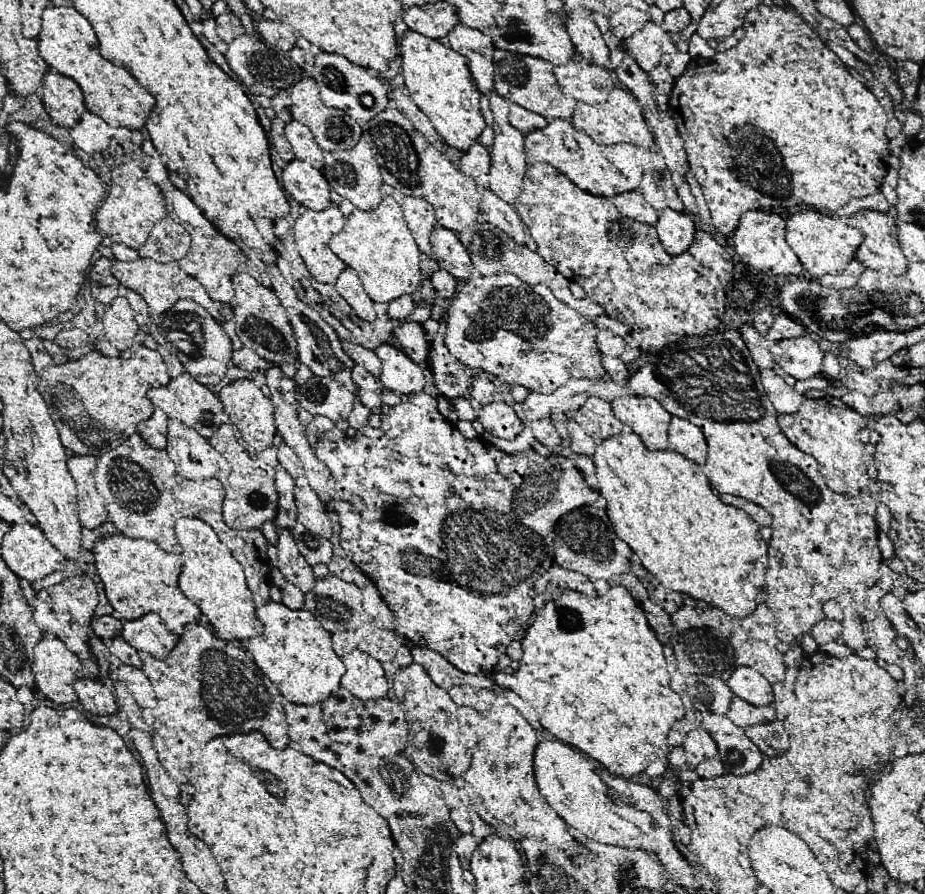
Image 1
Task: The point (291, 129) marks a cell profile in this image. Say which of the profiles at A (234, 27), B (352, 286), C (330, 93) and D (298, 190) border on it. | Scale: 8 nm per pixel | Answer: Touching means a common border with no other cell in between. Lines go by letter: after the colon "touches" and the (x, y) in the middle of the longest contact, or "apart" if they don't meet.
A: apart
B: apart
C: apart
D: touches (307, 164)

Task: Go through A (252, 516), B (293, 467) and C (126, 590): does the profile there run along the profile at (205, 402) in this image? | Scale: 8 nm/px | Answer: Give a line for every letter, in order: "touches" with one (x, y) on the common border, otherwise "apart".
A: touches (216, 430)
B: apart
C: apart

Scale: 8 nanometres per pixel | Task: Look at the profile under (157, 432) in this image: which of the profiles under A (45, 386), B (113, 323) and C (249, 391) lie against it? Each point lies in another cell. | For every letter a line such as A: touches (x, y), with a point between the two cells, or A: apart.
A: touches (141, 421)
B: apart
C: apart

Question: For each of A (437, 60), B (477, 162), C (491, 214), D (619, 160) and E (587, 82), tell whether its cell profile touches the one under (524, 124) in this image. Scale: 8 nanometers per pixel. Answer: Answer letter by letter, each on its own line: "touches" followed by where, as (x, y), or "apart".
A: apart
B: apart
C: apart
D: touches (537, 128)
E: apart

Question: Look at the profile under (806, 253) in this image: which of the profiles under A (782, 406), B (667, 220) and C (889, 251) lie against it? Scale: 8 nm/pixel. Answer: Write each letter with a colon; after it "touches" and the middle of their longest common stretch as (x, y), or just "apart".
A: apart
B: apart
C: touches (855, 226)

